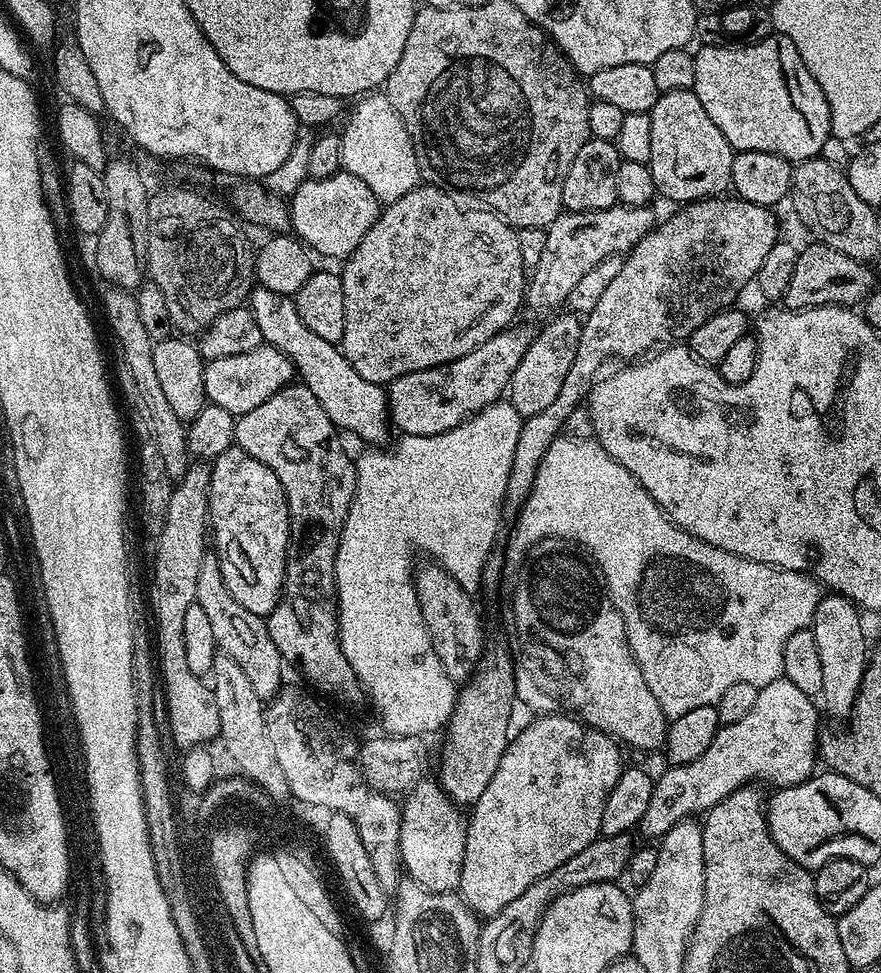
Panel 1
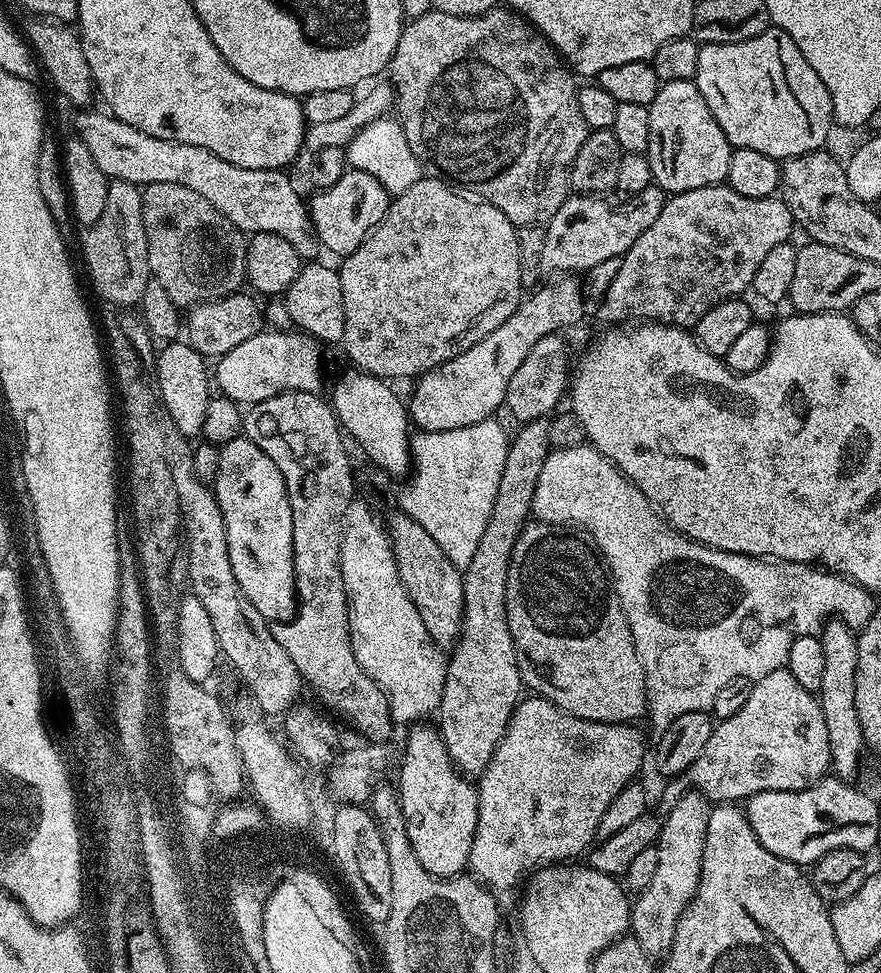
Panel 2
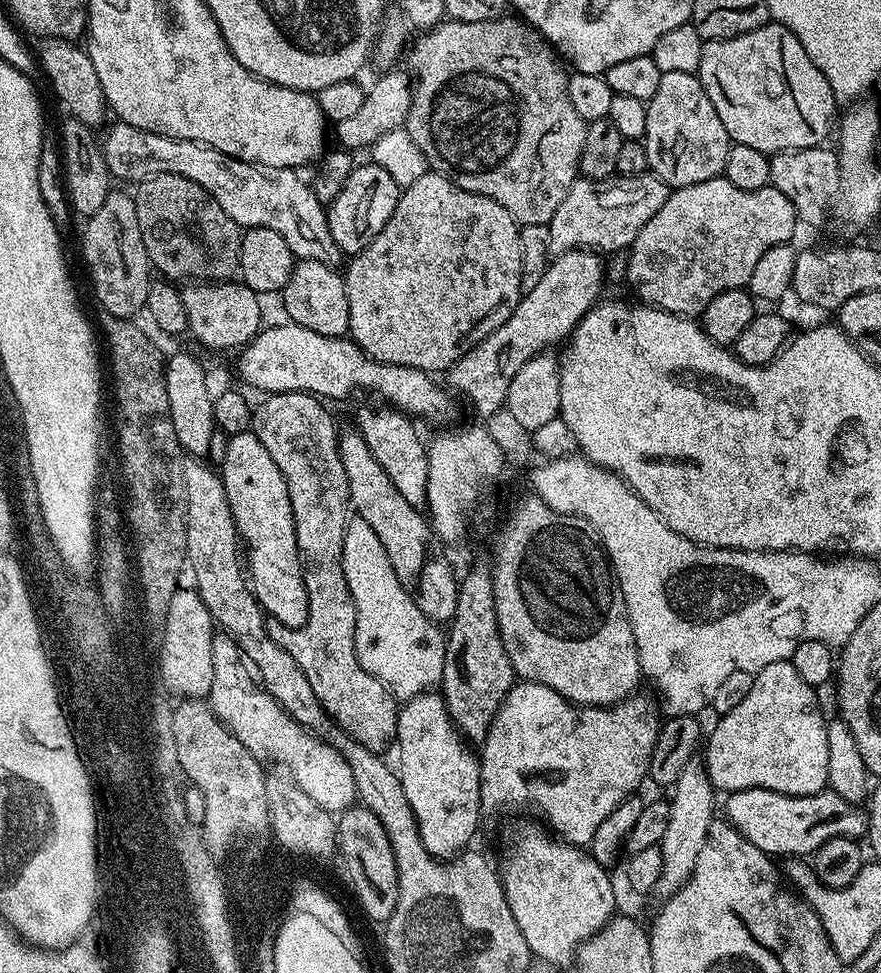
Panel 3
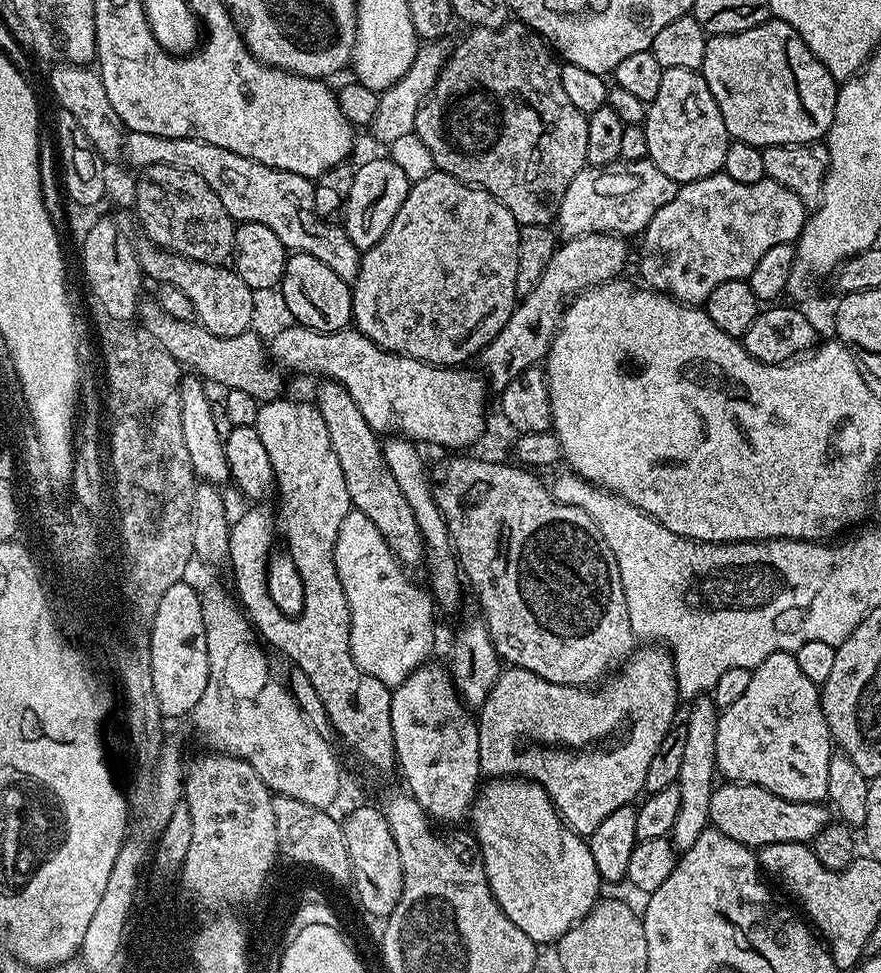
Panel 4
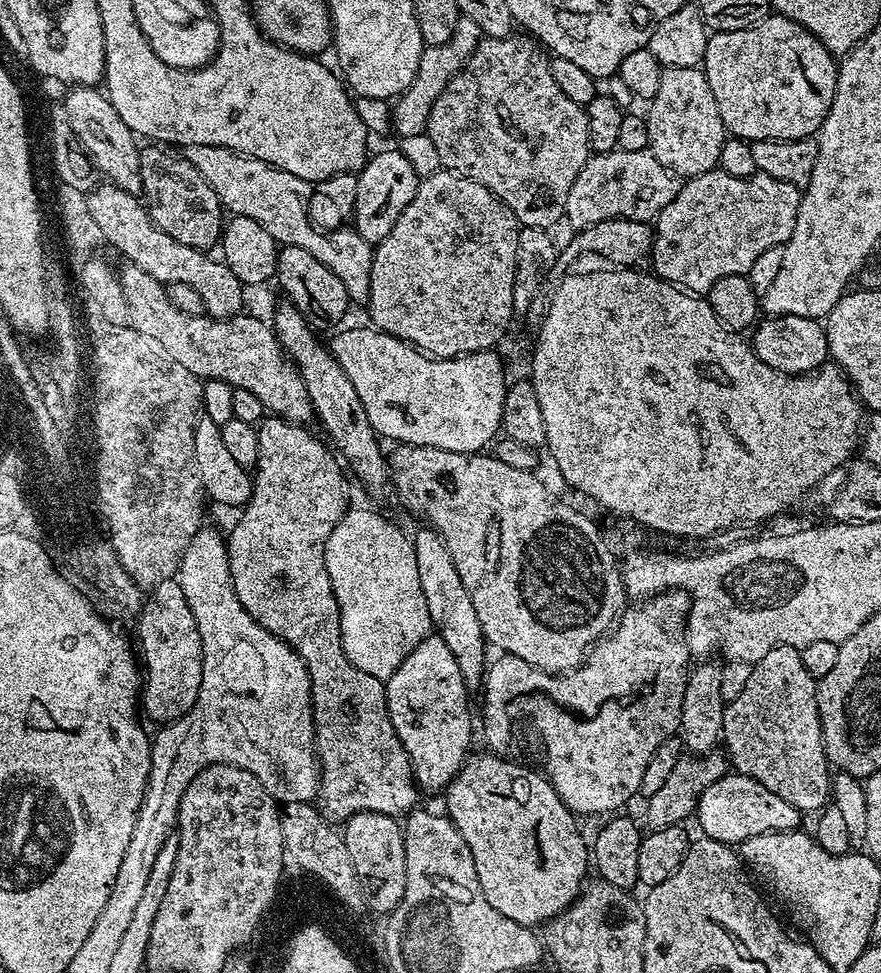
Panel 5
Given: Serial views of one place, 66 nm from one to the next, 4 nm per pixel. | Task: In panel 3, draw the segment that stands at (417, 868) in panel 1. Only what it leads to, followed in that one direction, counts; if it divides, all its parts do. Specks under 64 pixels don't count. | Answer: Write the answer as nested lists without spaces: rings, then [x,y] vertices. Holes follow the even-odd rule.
[[[429,690],[398,708],[394,748],[400,751],[398,775],[416,819],[422,846],[438,860],[451,860],[469,847],[480,824],[480,762],[450,718],[439,691]]]

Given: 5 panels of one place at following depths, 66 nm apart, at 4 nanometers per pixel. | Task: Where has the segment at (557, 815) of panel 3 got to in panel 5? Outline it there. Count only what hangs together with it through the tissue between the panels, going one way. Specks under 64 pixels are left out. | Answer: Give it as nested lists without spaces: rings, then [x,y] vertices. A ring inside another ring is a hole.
[[[669,588],[667,592],[658,592],[655,596],[645,596],[629,603],[624,611],[620,613],[614,627],[607,634],[600,637],[592,645],[585,661],[580,667],[572,672],[563,674],[553,674],[543,672],[530,662],[522,662],[522,658],[510,656],[507,654],[497,655],[497,660],[487,665],[486,675],[482,681],[482,693],[484,692],[484,740],[489,744],[491,751],[496,754],[507,753],[507,748],[512,744],[512,731],[516,728],[519,720],[529,720],[532,723],[534,731],[540,735],[540,744],[544,747],[544,768],[548,781],[554,786],[556,793],[562,798],[562,802],[577,817],[596,816],[599,812],[608,812],[604,814],[616,814],[621,811],[620,808],[633,795],[639,793],[642,786],[642,774],[646,774],[646,762],[666,742],[666,738],[677,735],[680,719],[682,718],[682,694],[686,690],[688,681],[690,657],[690,645],[688,643],[688,612],[692,609],[692,602],[688,593],[683,592],[681,588]]]

